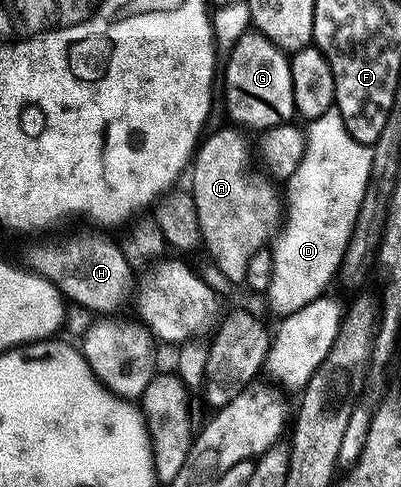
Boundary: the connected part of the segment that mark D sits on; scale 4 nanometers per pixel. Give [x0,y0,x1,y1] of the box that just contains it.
[268,109,373,317]

